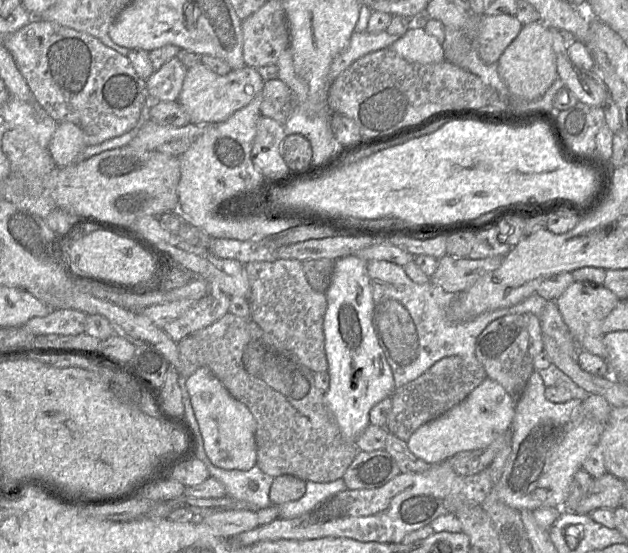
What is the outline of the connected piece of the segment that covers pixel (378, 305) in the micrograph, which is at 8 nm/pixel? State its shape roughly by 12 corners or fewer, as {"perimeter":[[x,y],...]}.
{"perimeter":[[368,261],[372,323],[395,388],[475,356],[489,323],[539,317],[535,293],[455,324],[457,294]]}

